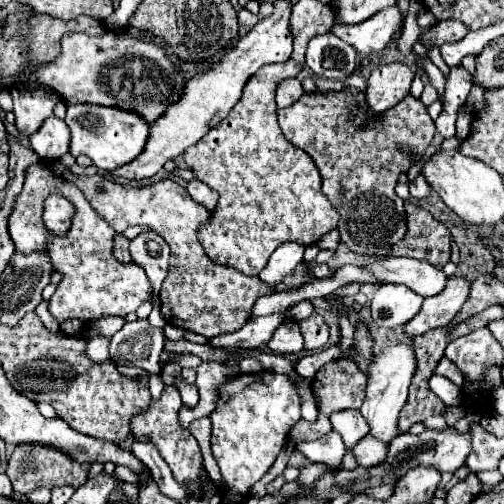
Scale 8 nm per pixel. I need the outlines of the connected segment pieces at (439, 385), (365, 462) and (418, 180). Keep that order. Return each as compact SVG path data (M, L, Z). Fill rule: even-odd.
M433 375L428 381L429 388L447 406L459 406L462 401L460 388L452 381L441 375Z
M367 435L351 449L351 455L357 459L359 465L373 467L375 463L381 463L381 459L385 459L387 445L377 441L377 439L373 439L371 435Z
M417 175L413 181L409 181L409 191L411 191L411 197L423 199L423 197L429 195L431 187L429 187L429 183L427 183L427 179L423 175Z

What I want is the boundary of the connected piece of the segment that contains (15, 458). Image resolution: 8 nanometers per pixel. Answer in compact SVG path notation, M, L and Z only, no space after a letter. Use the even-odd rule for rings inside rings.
M15 447L9 467L7 467L7 477L13 483L13 491L27 495L35 487L61 487L61 485L71 485L71 487L81 487L87 481L87 469L85 465L73 463L71 459L65 459L65 455L57 455L57 451L45 451L45 447Z

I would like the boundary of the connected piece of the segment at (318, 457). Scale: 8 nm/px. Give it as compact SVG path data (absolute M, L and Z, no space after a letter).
M335 431L323 435L321 439L311 441L311 443L299 443L297 449L313 463L323 463L327 467L341 467L343 457L347 453L347 445L343 443L341 435Z

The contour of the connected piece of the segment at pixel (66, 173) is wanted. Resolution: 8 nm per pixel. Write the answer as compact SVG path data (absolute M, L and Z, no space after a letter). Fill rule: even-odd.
M63 165L61 179L73 183L87 197L91 207L117 231L123 233L129 225L147 225L155 229L171 247L171 265L169 275L161 287L161 315L167 323L193 331L205 337L215 337L221 333L231 333L241 329L249 317L251 307L261 295L269 295L275 287L263 283L259 277L247 277L237 269L229 269L223 265L215 265L207 253L203 251L197 231L199 227L211 223L213 213L205 209L201 203L195 203L187 189L171 179L163 179L159 183L151 183L145 187L129 187L105 179L101 175L93 177L77 177Z

